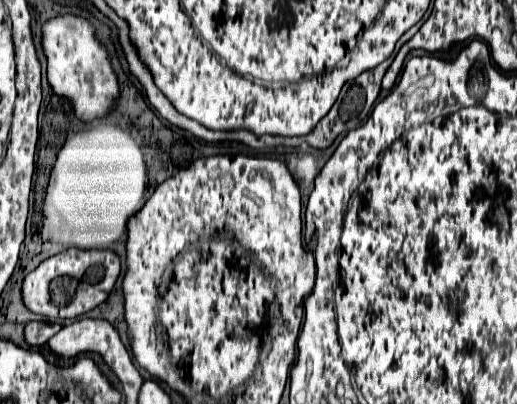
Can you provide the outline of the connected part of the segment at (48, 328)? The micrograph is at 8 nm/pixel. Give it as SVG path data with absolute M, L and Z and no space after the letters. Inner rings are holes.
M29 322L23 330L23 338L29 346L43 346L53 334L59 332L59 324L49 324L49 322Z

